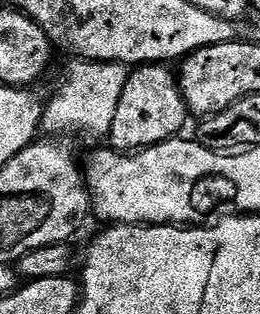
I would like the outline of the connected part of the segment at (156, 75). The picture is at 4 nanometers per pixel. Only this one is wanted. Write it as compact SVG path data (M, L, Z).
M145 64L129 73L115 109L113 123L106 135L111 149L117 152L135 152L148 146L157 146L177 137L190 119L190 111L180 91L180 80L167 65Z

